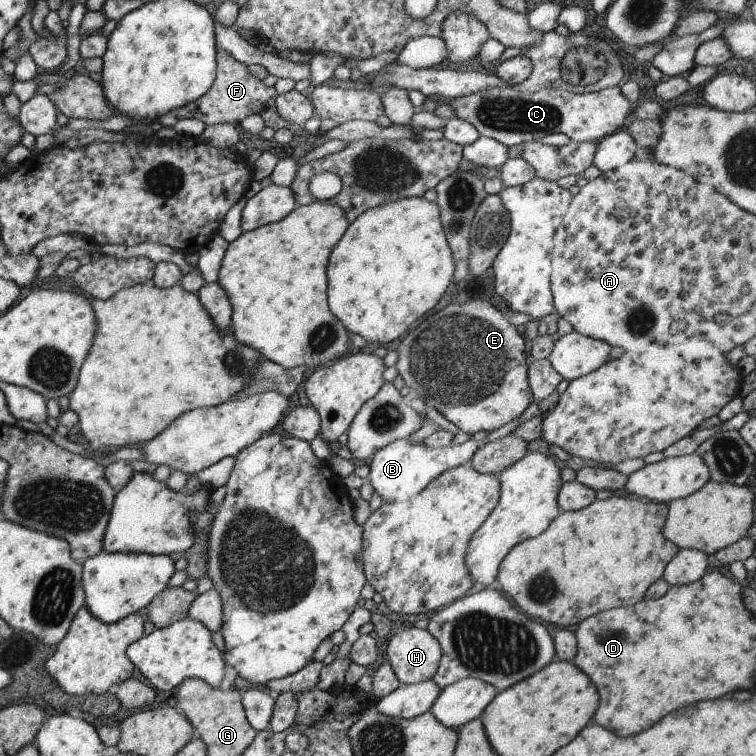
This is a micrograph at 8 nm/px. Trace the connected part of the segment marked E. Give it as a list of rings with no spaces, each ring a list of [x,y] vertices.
[[[480,299],[459,300],[459,304],[449,304],[438,312],[433,312],[428,318],[424,318],[414,330],[403,337],[403,340],[397,344],[397,361],[394,367],[397,369],[399,381],[411,388],[413,392],[426,399],[428,404],[438,410],[439,414],[456,426],[461,432],[471,433],[483,430],[491,432],[494,428],[509,422],[513,418],[519,418],[523,411],[531,402],[533,402],[532,392],[528,383],[528,364],[529,361],[525,354],[525,343],[523,338],[517,333],[515,327],[507,320],[506,316],[491,302]]]

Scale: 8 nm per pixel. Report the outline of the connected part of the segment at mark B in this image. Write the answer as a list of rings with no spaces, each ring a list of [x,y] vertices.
[[[409,437],[402,438],[378,449],[372,456],[366,481],[383,503],[407,501],[417,496],[428,483],[447,469],[467,464],[478,448],[479,442],[468,440],[453,447],[428,449],[422,442],[413,444],[409,442]]]

